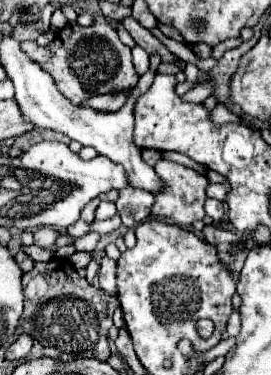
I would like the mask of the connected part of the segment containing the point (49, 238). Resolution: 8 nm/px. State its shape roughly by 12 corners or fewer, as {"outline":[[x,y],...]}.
{"outline":[[40,228],[34,234],[34,244],[52,248],[58,232],[54,228]]}

